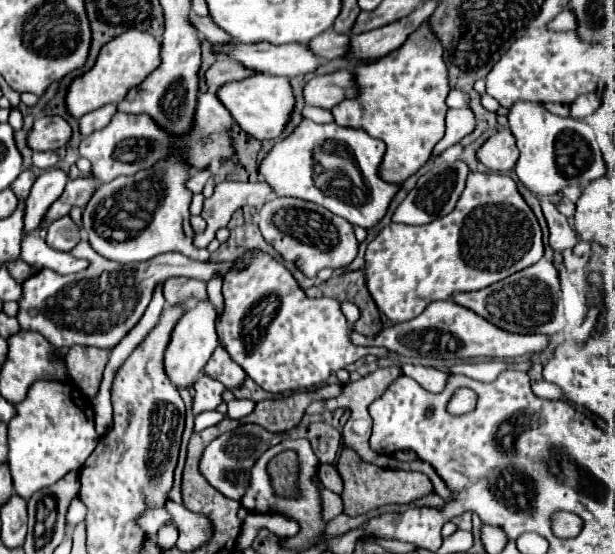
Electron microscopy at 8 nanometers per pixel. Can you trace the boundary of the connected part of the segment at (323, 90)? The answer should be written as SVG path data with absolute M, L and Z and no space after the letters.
M338 70L324 76L314 76L310 82L306 82L304 90L304 102L318 108L332 108L338 102L342 102L348 96L354 96L354 80L352 72Z

